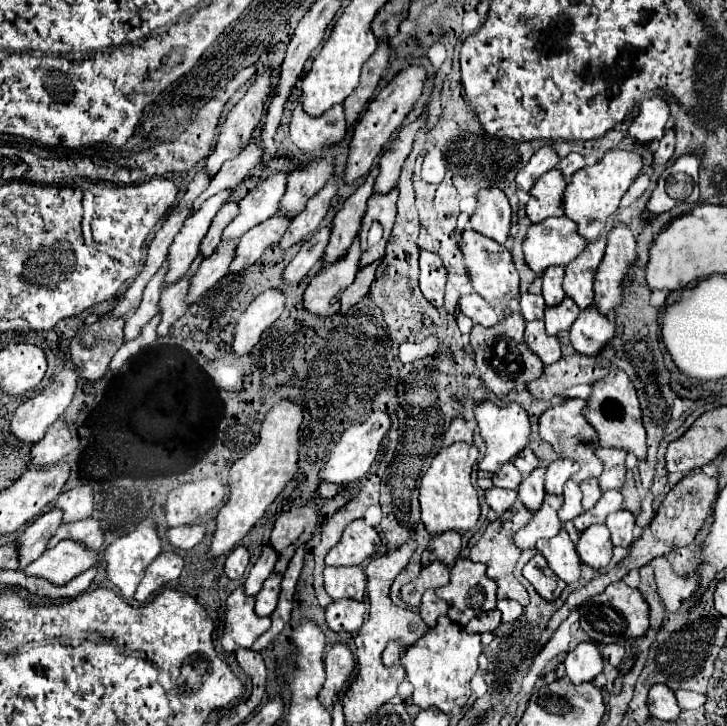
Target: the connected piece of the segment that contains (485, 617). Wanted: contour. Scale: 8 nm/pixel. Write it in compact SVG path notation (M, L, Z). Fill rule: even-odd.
M491 610L491 612L485 612L477 618L473 618L465 630L469 634L483 634L483 632L493 632L497 626L501 624L501 612L499 610Z

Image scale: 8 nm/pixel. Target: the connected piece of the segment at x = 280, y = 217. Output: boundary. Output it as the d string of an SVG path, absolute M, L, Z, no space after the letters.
M279 210L275 216L267 218L265 222L257 224L253 230L245 232L237 244L237 252L235 252L235 258L233 258L233 264L229 270L239 272L243 268L255 264L269 246L279 244L281 236L285 234L285 230L289 228L291 222L293 222L293 216Z

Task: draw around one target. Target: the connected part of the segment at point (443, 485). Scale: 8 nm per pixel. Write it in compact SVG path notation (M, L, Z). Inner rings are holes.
M463 416L453 418L449 430L445 432L443 448L431 462L429 470L421 478L421 490L419 490L419 504L421 504L421 518L425 528L431 534L441 534L447 530L469 530L477 524L481 516L481 506L479 506L479 496L477 490L471 484L471 470L477 464L479 450L473 442L473 430L467 426ZM469 442L469 444L465 444ZM453 444L453 446L449 446Z

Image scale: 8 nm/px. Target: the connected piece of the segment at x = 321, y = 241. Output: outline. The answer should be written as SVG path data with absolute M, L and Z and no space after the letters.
M325 226L321 228L319 232L315 232L303 246L301 250L297 252L297 256L287 264L285 272L283 272L283 278L287 282L299 282L301 278L307 276L307 272L325 258L325 248L327 248L327 242L329 242L329 236L331 236L331 226Z

